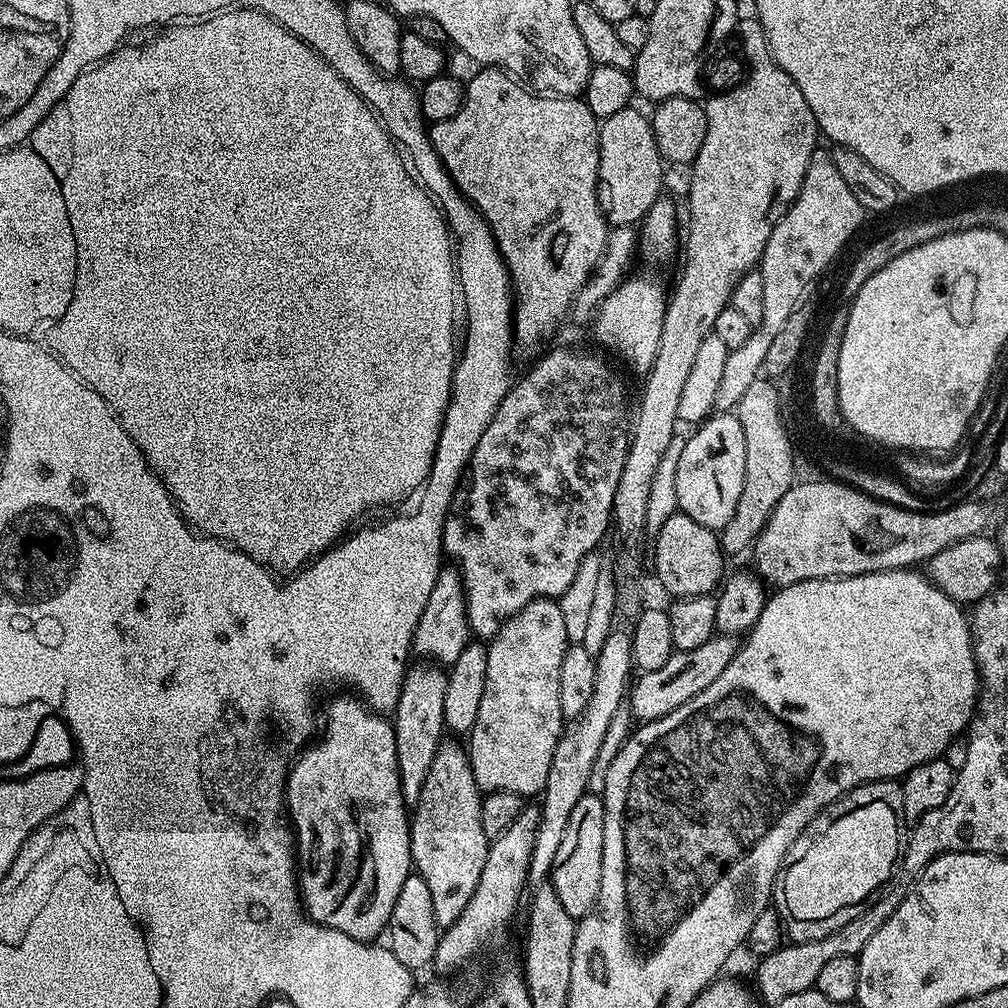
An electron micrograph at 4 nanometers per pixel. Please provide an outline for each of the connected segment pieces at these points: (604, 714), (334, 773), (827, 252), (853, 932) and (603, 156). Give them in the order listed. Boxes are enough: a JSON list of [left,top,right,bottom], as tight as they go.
[[528,627,634,885],[286,696,414,942],[716,150,866,414],[755,907,889,1006],[598,106,665,225]]

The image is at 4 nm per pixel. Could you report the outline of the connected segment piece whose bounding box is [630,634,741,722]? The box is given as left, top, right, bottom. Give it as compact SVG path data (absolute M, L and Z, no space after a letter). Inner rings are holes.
M717 634L694 650L673 651L672 657L659 670L637 675L637 680L635 677L630 688L630 711L633 717L640 722L657 720L678 710L678 706L689 704L698 694L702 694L702 690L706 690L706 686L710 686L710 682L722 675L722 670L726 670L730 662L734 662L740 646L741 641L737 637Z

